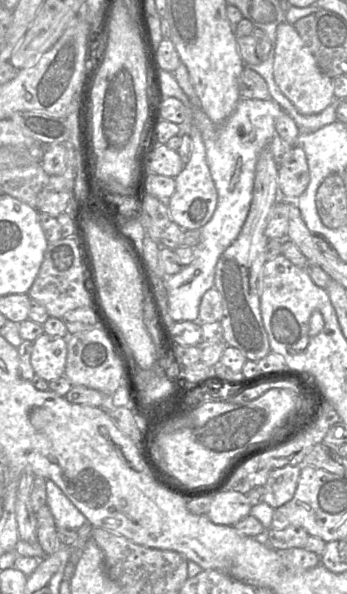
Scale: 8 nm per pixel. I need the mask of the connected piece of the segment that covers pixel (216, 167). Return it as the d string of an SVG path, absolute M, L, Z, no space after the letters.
M240 98L233 113L222 124L214 124L202 109L191 107L192 124L201 132L218 200L213 216L199 229L200 243L192 247L193 261L179 273L162 277L168 295L168 314L175 322L198 320L202 296L214 287L217 261L238 237L247 218L258 156L276 135L274 122L282 112L285 111L271 98Z

